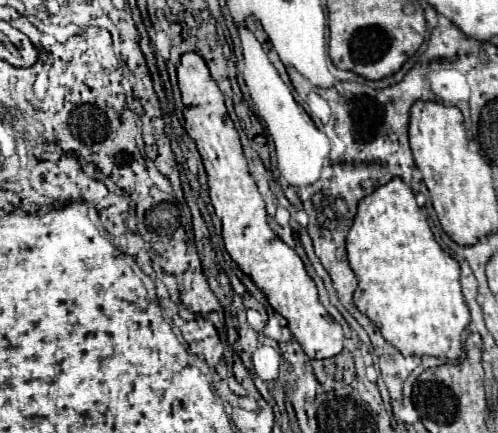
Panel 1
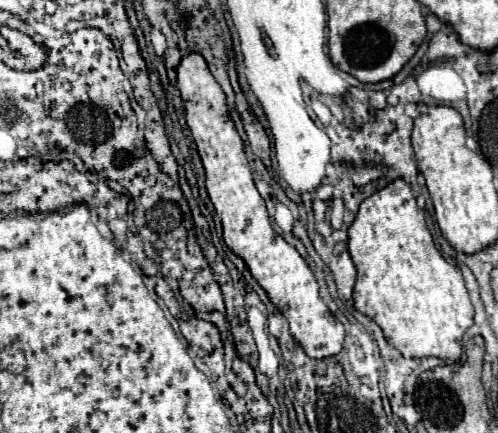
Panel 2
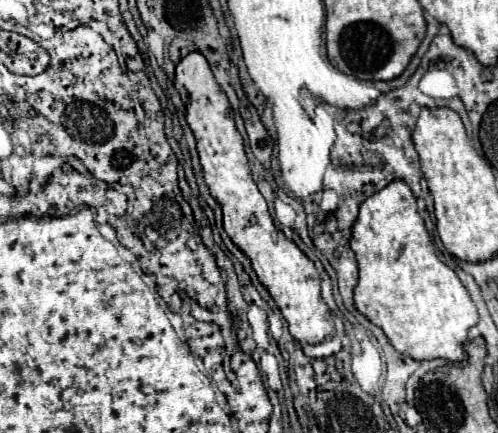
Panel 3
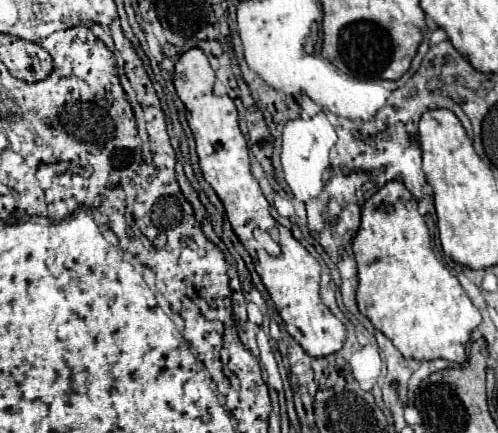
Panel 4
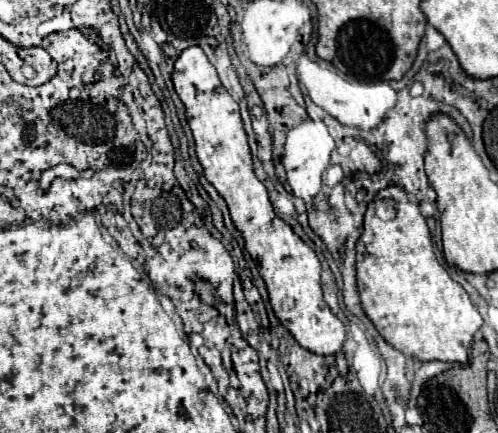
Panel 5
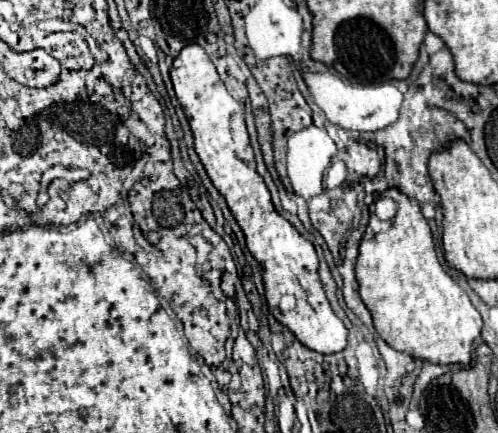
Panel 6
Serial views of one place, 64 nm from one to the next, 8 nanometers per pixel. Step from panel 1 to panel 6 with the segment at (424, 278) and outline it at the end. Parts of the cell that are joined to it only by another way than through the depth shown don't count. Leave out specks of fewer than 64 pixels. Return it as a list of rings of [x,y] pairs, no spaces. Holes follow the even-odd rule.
[[[396,188],[380,194],[398,204],[392,220],[380,220],[374,210],[360,242],[356,278],[360,296],[372,312],[376,332],[392,348],[434,364],[470,364],[472,342],[480,336],[482,318],[468,294],[438,262],[432,232],[420,206]]]

